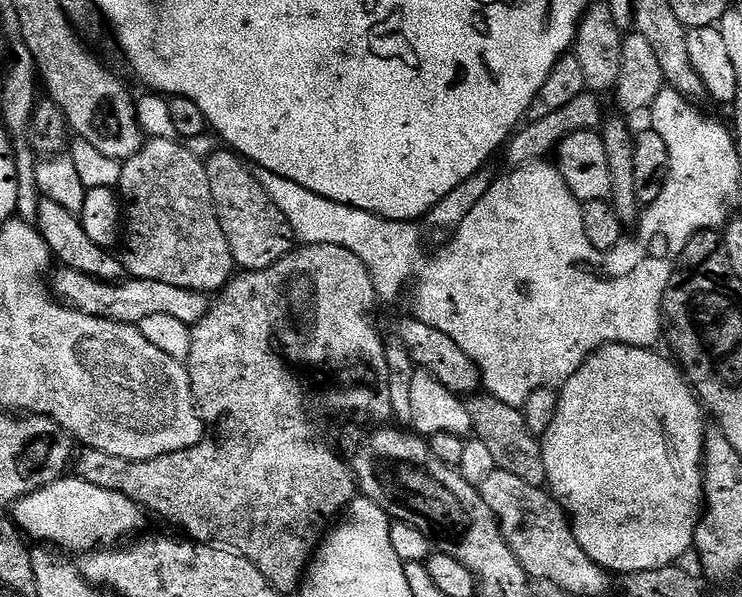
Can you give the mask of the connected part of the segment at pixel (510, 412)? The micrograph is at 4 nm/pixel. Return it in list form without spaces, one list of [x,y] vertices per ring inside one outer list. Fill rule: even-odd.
[[[487,394],[473,395],[467,401],[467,406],[475,439],[481,440],[489,448],[497,469],[514,474],[514,478],[522,478],[522,482],[530,486],[544,488],[548,483],[544,449],[541,441],[526,426],[523,411]]]

